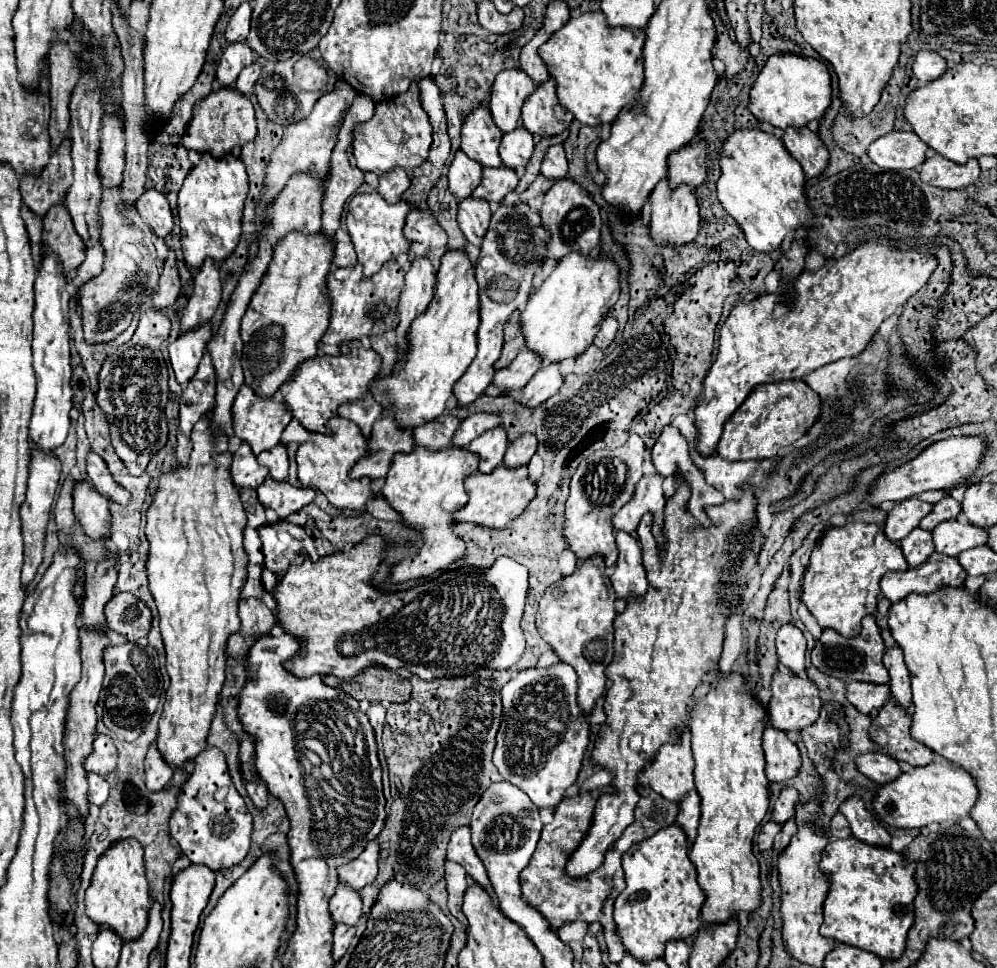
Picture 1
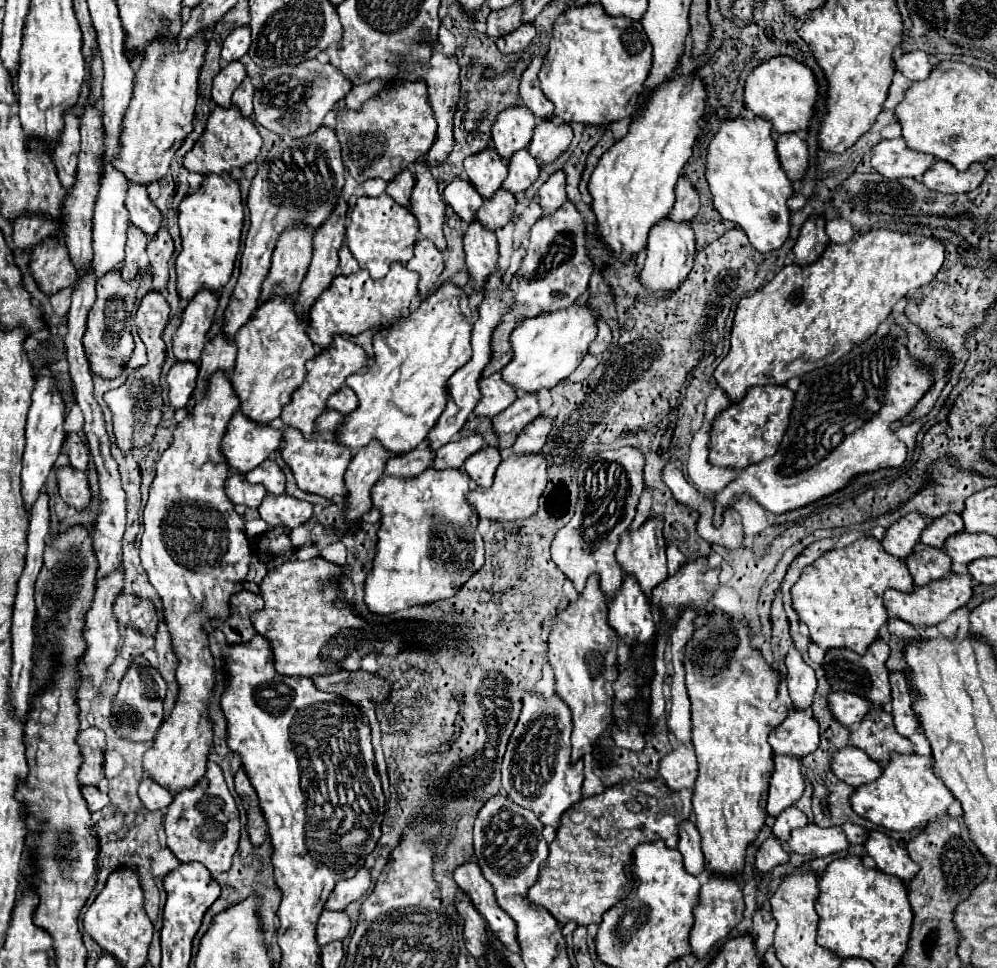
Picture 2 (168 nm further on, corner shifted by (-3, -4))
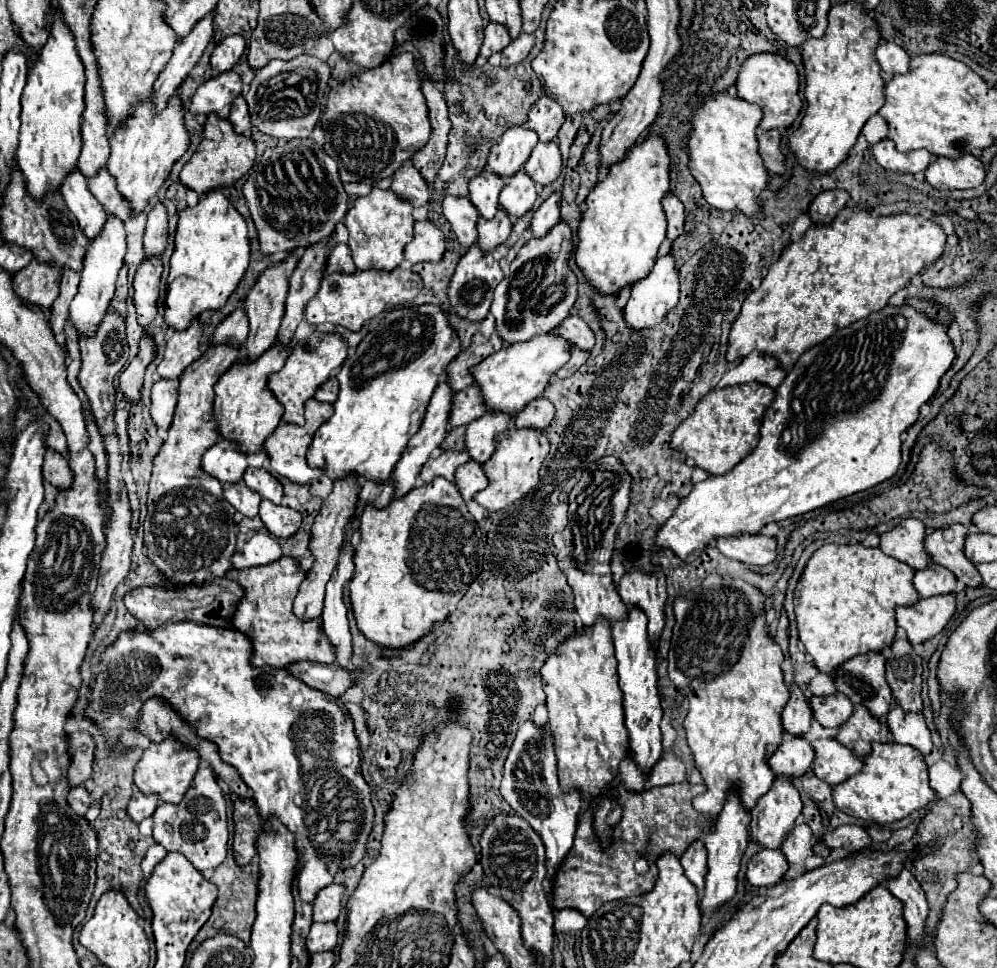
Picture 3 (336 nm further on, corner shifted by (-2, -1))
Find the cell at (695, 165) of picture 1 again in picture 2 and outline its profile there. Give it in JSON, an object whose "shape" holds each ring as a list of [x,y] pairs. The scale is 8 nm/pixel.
{"shape":[[[680,177],[676,183],[676,203],[670,213],[674,223],[688,223],[692,221],[694,213],[698,213],[698,193],[686,177]]]}

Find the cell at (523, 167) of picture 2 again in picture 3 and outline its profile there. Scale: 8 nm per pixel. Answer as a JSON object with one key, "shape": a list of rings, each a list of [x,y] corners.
{"shape":[[[517,170],[503,186],[499,204],[501,204],[501,208],[507,210],[509,216],[519,218],[527,210],[531,210],[535,198],[537,198],[537,186],[535,186],[533,178],[529,178],[529,174],[525,170]]]}

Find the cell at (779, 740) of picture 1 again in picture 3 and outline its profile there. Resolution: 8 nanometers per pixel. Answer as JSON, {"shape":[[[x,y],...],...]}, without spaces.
{"shape":[[[785,774],[777,776],[771,790],[751,810],[751,838],[765,848],[779,848],[781,838],[801,814],[801,798],[793,780]]]}

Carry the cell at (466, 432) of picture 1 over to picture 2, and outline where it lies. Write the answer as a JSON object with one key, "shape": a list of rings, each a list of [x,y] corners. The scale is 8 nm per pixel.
{"shape":[[[470,435],[460,441],[452,441],[434,453],[432,469],[460,469],[464,461],[472,453],[476,453],[482,445],[484,445],[482,435]]]}

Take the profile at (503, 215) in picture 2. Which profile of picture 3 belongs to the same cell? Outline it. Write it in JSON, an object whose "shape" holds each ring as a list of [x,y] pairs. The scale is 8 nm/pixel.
{"shape":[[[499,208],[495,218],[491,218],[491,220],[481,216],[479,222],[477,222],[477,230],[479,230],[477,244],[481,246],[483,252],[495,250],[495,246],[499,246],[499,244],[503,244],[507,240],[509,232],[511,232],[511,226],[513,226],[511,218],[503,208]]]}

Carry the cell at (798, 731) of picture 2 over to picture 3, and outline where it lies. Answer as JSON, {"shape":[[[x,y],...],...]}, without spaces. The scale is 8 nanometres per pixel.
{"shape":[[[789,736],[781,742],[781,746],[769,758],[769,766],[775,774],[787,776],[803,776],[813,764],[815,752],[813,746],[803,736]]]}

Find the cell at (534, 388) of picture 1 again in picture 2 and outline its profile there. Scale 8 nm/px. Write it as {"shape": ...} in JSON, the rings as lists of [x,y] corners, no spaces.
{"shape":[[[524,393],[520,395],[510,407],[506,407],[502,413],[492,417],[492,429],[496,437],[500,439],[498,449],[510,449],[518,437],[518,433],[540,415],[538,409],[538,395],[536,393]]]}

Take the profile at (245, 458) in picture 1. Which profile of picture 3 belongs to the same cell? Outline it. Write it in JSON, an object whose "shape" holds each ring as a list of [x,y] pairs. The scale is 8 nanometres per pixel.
{"shape":[[[237,482],[237,484],[231,484],[229,488],[223,490],[223,496],[225,500],[241,514],[253,518],[257,516],[259,512],[259,502],[261,502],[261,496],[255,494],[255,490],[249,490],[249,486],[245,486],[243,482]]]}

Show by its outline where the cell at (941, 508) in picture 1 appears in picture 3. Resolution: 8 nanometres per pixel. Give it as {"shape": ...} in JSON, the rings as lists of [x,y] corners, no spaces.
{"shape":[[[961,524],[935,528],[931,534],[925,536],[925,550],[935,562],[949,568],[967,586],[977,586],[981,584],[981,576],[977,574],[975,564],[969,562],[963,554],[965,536],[967,528]]]}

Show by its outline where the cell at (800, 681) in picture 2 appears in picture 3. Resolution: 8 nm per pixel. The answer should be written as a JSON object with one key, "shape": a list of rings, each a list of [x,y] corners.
{"shape":[[[793,682],[791,684],[791,698],[783,708],[783,728],[797,736],[797,734],[807,734],[809,732],[809,722],[813,718],[811,706],[803,696],[803,690]]]}

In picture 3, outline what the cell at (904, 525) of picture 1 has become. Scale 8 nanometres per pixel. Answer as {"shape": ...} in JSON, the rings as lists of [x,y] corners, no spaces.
{"shape":[[[905,518],[893,530],[881,534],[879,548],[891,558],[901,560],[915,570],[923,570],[929,562],[929,554],[923,548],[923,538],[925,538],[923,522],[917,518]]]}

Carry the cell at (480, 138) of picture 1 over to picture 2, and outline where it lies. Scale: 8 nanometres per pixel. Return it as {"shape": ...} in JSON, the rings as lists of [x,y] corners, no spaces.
{"shape":[[[484,149],[472,157],[466,157],[464,171],[474,189],[482,195],[482,199],[490,199],[506,179],[508,165],[498,157],[494,149]]]}

